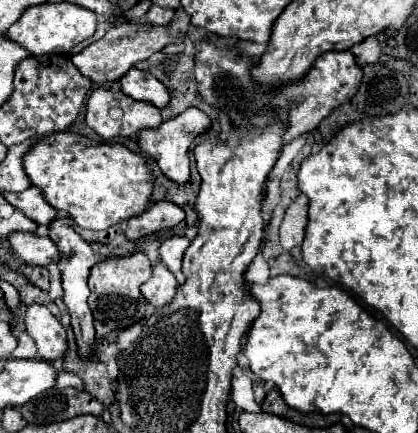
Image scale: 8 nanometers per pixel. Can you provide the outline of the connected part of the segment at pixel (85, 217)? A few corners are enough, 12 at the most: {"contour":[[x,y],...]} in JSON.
{"contour":[[73,132],[23,168],[77,226],[105,230],[151,206],[147,158]]}

